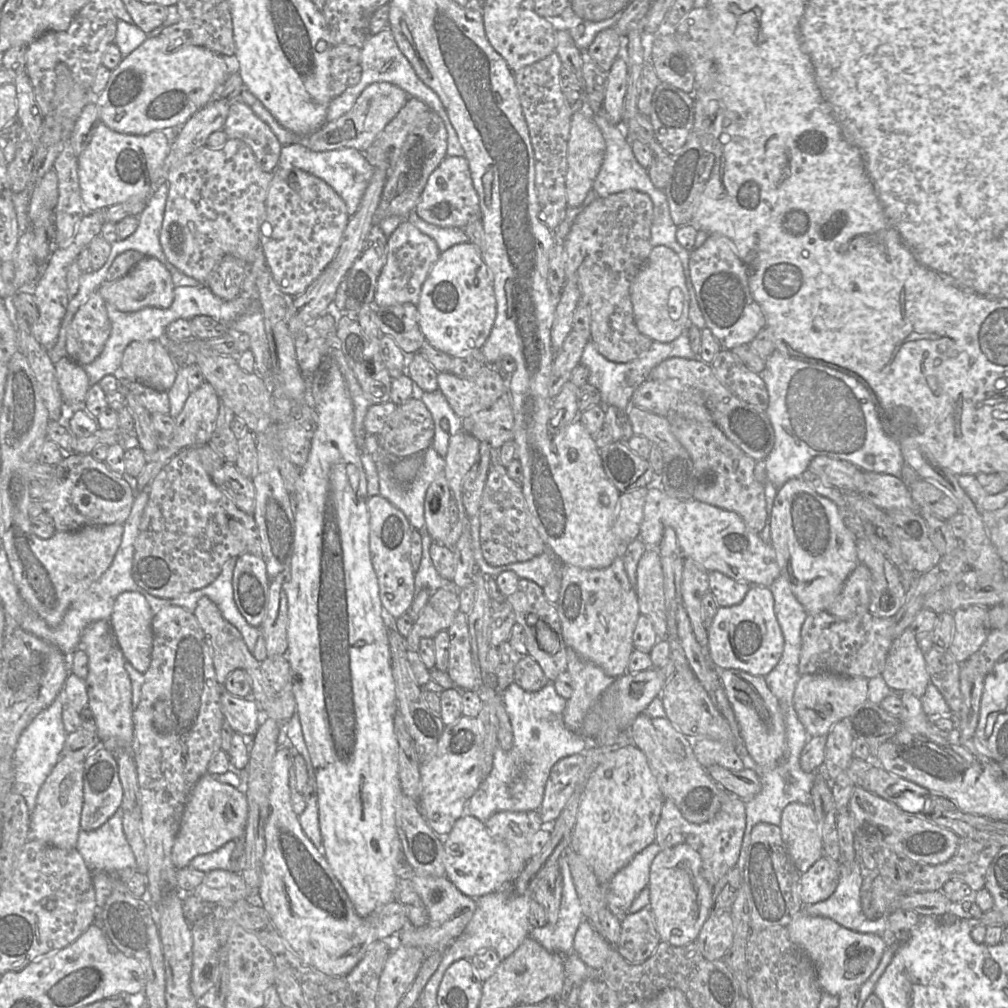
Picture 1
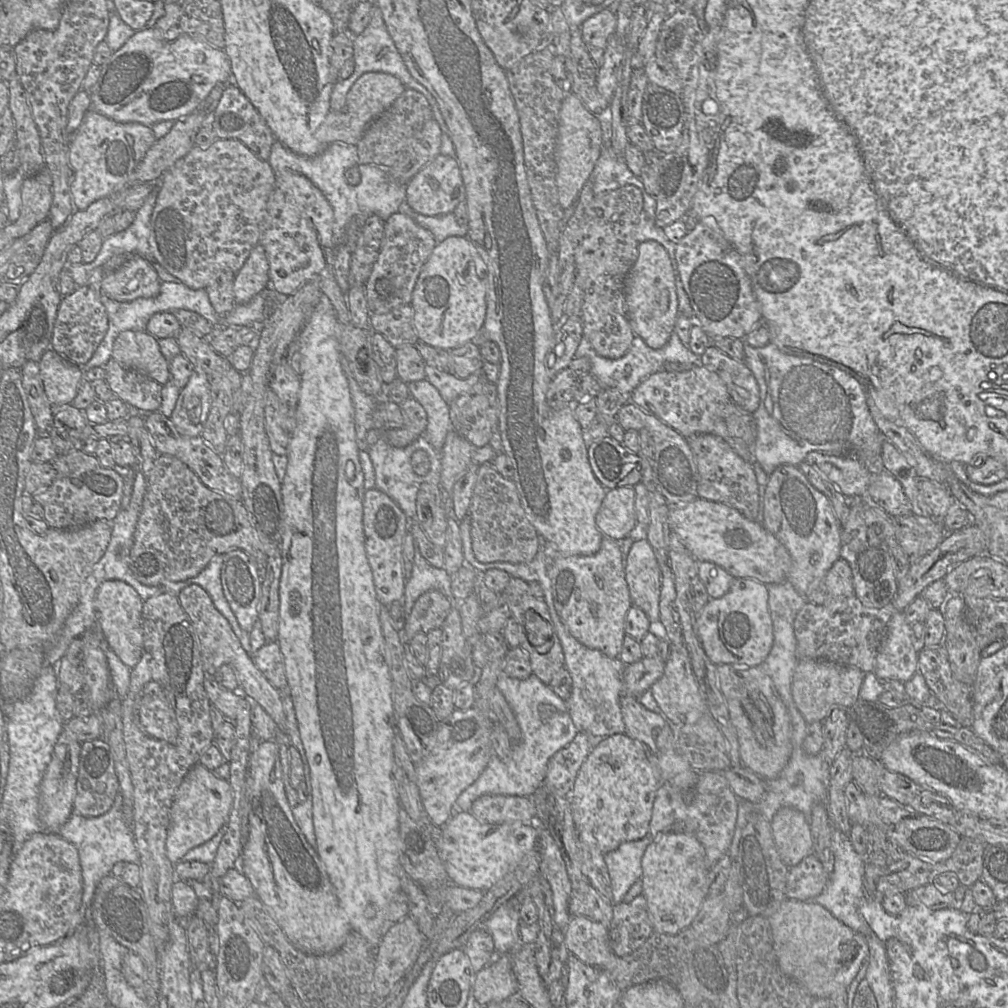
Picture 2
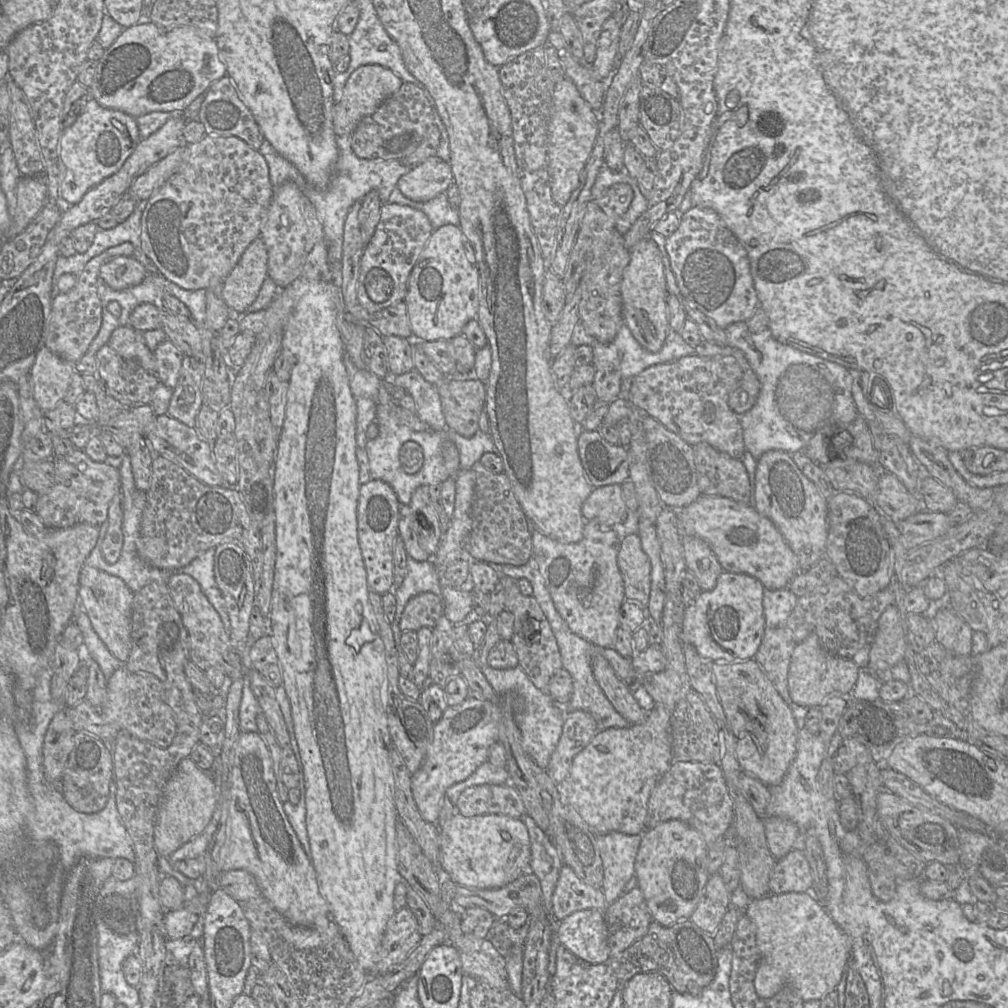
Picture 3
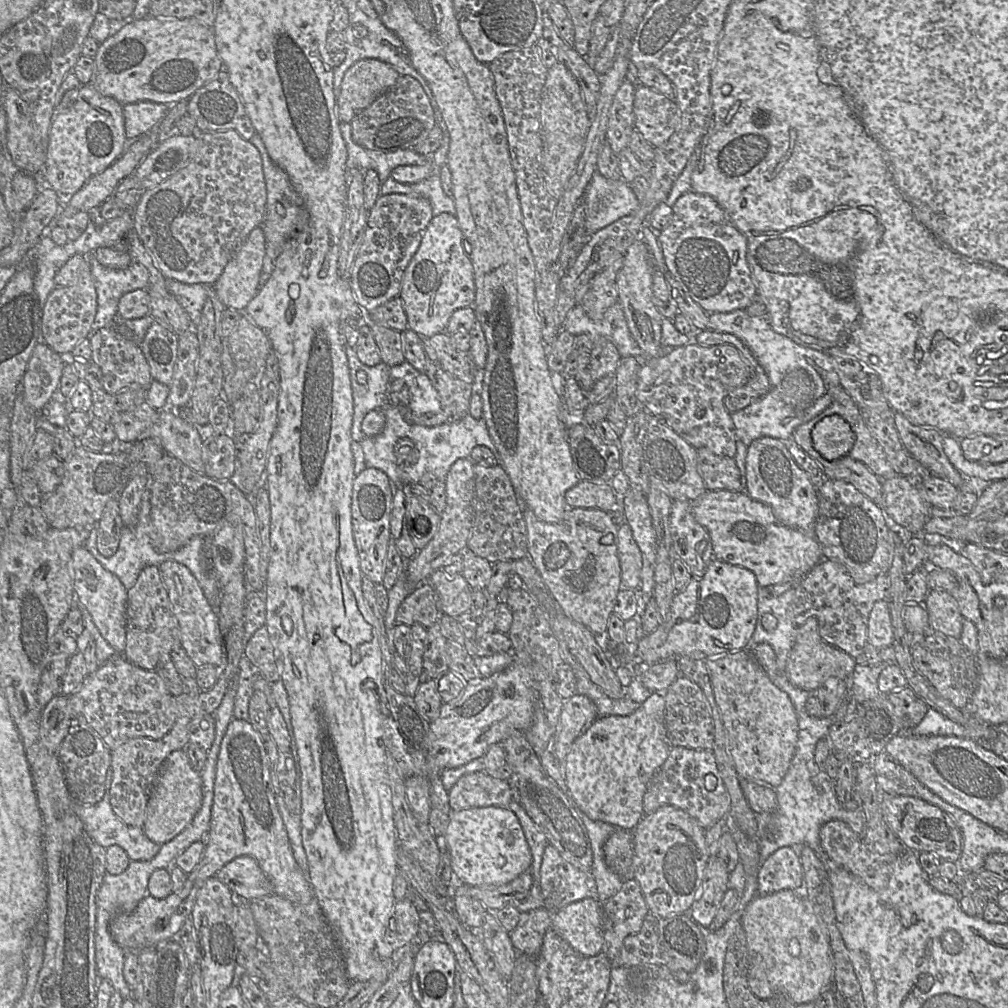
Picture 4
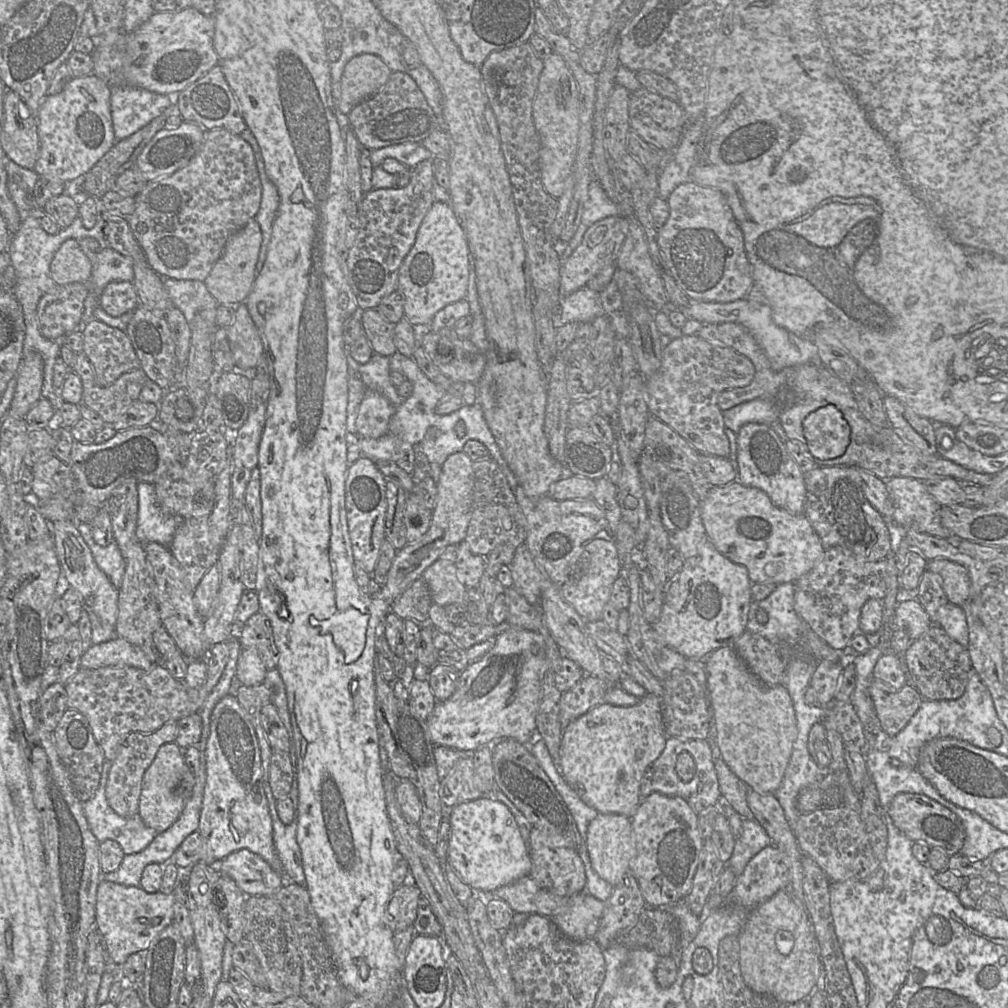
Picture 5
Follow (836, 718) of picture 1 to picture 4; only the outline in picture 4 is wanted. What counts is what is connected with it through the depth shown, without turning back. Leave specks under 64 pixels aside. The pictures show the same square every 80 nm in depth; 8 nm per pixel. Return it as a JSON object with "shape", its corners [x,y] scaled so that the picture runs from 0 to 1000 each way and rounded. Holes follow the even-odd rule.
{"shape":[[[804,612],[791,624],[790,636],[781,658],[781,671],[788,681],[808,687],[823,672],[840,675],[845,671],[848,660],[849,656],[844,651],[814,633],[811,614]]]}

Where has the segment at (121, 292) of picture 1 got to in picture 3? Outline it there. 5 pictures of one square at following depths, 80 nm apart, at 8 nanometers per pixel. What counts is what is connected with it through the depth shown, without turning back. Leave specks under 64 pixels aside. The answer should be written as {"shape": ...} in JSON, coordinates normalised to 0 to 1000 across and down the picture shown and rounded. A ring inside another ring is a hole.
{"shape":[[[115,254],[99,265],[99,276],[113,288],[135,284],[146,273],[145,266],[133,255]]]}

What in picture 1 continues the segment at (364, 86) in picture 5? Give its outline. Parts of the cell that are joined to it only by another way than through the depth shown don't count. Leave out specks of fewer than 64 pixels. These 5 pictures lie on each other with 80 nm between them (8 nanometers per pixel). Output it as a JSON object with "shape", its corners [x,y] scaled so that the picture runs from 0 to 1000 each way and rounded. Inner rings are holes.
{"shape":[[[372,81],[367,84],[365,84],[355,95],[354,99],[352,100],[349,108],[338,115],[337,117],[327,120],[327,121],[322,121],[320,125],[318,125],[315,129],[313,131],[309,132],[299,142],[294,142],[294,143],[302,143],[306,148],[308,148],[311,151],[321,151],[321,150],[328,150],[328,149],[335,149],[335,148],[342,148],[342,147],[350,147],[353,148],[357,151],[362,150],[372,139],[372,137],[376,134],[376,132],[382,127],[382,125],[393,115],[393,113],[397,110],[397,108],[401,105],[405,98],[405,93],[398,87],[385,82],[385,81]]]}

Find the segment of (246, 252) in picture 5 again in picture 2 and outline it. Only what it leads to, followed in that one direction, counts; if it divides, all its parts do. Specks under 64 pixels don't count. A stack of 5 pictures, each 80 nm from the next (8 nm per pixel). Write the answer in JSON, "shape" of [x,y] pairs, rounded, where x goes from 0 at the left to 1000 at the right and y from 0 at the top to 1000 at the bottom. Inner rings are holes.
{"shape":[[[257,241],[248,250],[240,266],[233,272],[233,302],[242,302],[268,282],[267,260],[262,245]]]}

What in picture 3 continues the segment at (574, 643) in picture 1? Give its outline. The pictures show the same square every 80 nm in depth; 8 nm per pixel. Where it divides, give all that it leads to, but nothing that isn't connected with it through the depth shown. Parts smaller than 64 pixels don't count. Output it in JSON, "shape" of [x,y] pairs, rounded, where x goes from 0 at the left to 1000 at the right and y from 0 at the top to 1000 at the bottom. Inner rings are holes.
{"shape":[[[581,516],[578,535],[572,539],[557,539],[540,531],[529,520],[527,531],[528,553],[532,556],[535,566],[541,574],[553,606],[564,623],[584,638],[598,643],[609,643],[611,627],[615,621],[615,603],[621,594],[619,577],[613,561],[615,536],[610,527],[591,516]]]}

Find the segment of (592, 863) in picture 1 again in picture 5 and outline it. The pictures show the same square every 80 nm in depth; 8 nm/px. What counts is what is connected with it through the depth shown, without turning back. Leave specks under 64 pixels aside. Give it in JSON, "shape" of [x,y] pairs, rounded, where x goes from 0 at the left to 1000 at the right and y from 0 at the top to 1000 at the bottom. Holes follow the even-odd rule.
{"shape":[[[642,688],[628,700],[597,696],[559,724],[556,766],[576,794],[593,807],[626,812],[637,794],[634,784],[638,768],[658,745],[661,732],[656,695],[652,690]]]}

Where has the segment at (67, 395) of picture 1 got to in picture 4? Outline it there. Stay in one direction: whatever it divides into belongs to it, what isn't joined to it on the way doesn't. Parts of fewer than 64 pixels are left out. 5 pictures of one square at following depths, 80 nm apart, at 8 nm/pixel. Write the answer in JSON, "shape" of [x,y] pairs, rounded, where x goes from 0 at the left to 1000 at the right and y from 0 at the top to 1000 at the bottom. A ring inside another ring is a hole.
{"shape":[[[38,340],[29,356],[22,377],[22,392],[26,401],[41,407],[58,389],[65,356]]]}

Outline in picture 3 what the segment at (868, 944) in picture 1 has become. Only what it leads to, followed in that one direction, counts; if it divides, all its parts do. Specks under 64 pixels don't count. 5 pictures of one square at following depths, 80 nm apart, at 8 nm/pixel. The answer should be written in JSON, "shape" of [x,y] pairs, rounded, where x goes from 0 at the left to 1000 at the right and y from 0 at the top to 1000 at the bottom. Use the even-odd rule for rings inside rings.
{"shape":[[[802,885],[761,888],[743,894],[738,906],[750,920],[750,935],[754,944],[748,979],[754,990],[765,990],[779,978],[785,979],[798,994],[814,993],[828,983],[844,949],[843,931],[826,914],[817,900]]]}

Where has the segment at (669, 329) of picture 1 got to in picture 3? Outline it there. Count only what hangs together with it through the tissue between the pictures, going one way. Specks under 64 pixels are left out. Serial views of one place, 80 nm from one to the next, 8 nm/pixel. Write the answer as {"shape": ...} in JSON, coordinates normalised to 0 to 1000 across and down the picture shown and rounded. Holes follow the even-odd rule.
{"shape":[[[644,235],[625,247],[625,260],[616,280],[617,313],[620,321],[634,341],[644,349],[653,349],[665,326],[662,313],[662,281],[656,250]]]}

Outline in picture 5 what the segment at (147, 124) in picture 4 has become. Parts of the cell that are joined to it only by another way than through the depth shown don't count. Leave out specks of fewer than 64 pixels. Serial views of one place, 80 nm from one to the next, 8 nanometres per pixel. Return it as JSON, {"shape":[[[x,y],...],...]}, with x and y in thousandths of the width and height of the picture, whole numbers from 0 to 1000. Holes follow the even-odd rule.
{"shape":[[[109,84],[109,106],[115,139],[136,131],[166,108],[168,94],[128,84]]]}

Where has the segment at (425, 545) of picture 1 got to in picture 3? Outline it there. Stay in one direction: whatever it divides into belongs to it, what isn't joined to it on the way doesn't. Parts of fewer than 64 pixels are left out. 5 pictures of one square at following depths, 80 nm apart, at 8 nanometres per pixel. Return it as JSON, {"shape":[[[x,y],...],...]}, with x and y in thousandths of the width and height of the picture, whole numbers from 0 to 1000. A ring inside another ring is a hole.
{"shape":[[[405,552],[404,567],[396,583],[392,586],[393,608],[388,618],[394,645],[397,644],[397,614],[405,596],[421,587],[429,587],[438,592],[438,569],[426,557],[414,557]]]}

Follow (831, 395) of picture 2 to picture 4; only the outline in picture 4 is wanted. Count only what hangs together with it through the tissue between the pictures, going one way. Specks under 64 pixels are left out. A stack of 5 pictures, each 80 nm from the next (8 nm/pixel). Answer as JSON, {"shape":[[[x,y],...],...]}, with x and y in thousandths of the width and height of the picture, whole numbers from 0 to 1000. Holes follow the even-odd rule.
{"shape":[[[740,307],[703,311],[703,323],[706,327],[724,330],[736,337],[756,363],[764,378],[765,385],[760,392],[740,405],[725,410],[730,434],[738,441],[742,442],[748,437],[758,433],[770,435],[779,439],[787,438],[786,432],[791,424],[811,414],[822,404],[824,393],[821,391],[821,386],[834,382],[832,373],[827,365],[827,357],[823,352],[791,341],[784,335],[770,329],[766,325],[762,313],[744,313]]]}

